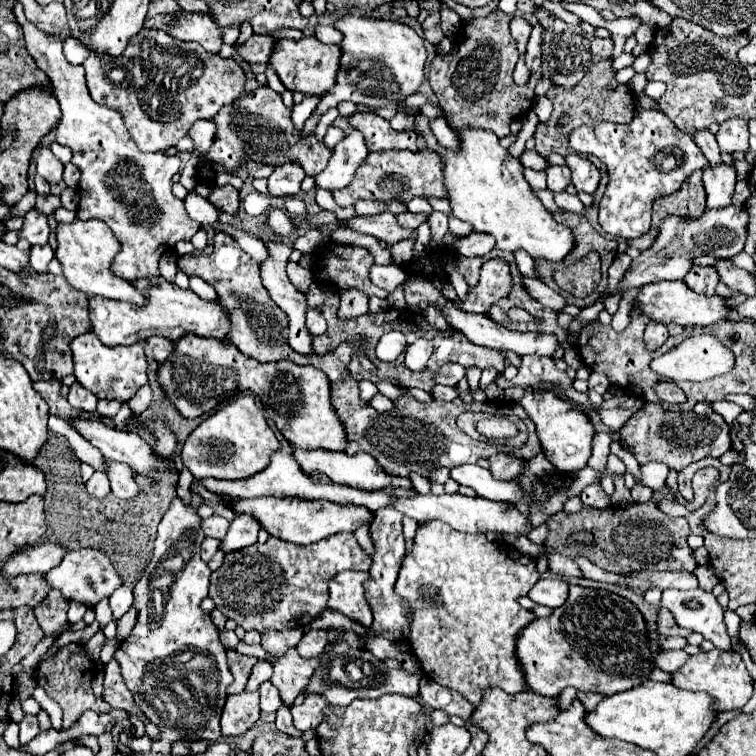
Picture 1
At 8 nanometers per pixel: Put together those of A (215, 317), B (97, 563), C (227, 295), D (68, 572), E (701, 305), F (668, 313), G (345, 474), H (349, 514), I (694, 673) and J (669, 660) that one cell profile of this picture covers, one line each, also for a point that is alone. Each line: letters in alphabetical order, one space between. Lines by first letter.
A
B D
C
E F
G
H
I
J

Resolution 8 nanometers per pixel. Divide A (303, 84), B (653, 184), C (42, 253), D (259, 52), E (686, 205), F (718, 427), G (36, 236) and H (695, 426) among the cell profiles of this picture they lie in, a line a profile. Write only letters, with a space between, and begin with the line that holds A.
A
B
C
D
E
F H
G

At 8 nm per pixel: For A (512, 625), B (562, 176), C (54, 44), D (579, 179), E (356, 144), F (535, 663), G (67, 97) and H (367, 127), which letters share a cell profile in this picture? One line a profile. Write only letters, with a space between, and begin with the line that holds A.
A
B
C G
D
E
F
H

